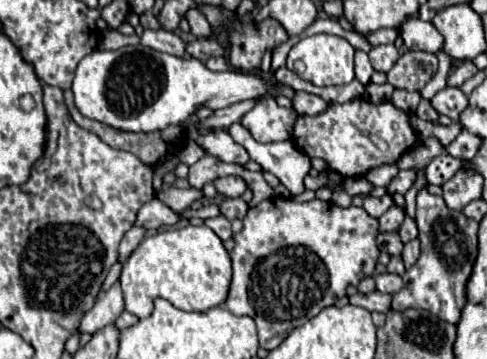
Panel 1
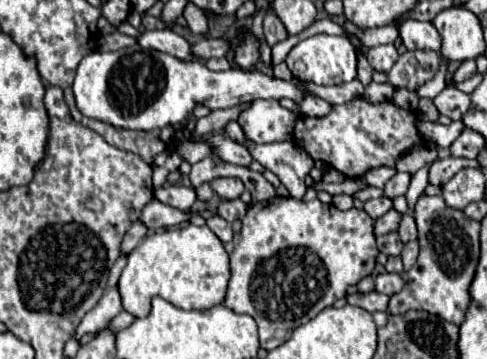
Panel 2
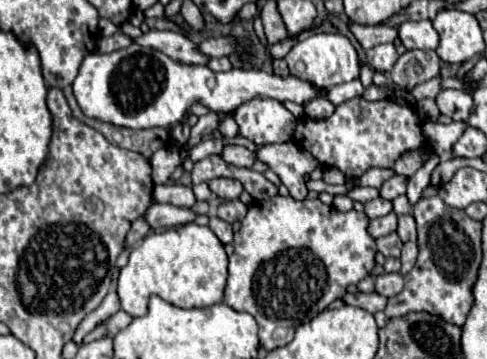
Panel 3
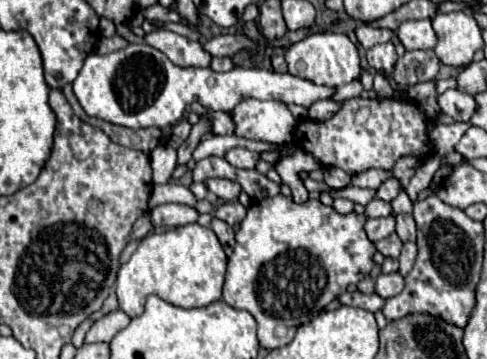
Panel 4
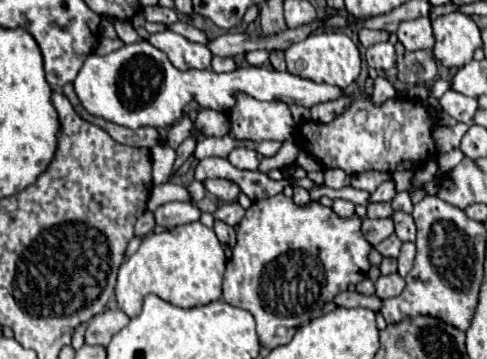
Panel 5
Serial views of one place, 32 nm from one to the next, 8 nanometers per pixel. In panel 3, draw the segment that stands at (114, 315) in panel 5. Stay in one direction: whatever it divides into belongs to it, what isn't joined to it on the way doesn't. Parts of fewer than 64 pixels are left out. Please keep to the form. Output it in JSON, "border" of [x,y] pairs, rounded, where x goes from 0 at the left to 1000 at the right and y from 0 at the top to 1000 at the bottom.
{"border":[[[246,864],[242,875],[234,875],[230,886],[222,886],[209,908],[201,908],[193,925],[177,930],[172,953],[189,953],[189,947],[201,947],[209,936],[238,936],[238,925],[255,919],[267,897],[271,897],[271,880],[263,880],[255,864]]]}

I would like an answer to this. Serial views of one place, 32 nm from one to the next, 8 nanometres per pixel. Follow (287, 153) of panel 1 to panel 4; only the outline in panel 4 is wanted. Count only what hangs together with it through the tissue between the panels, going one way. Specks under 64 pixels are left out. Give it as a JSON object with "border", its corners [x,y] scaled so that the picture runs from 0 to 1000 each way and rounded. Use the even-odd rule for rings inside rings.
{"border":[[[427,312],[423,329],[435,329],[435,373],[480,373],[480,334],[464,312]],[[575,401],[567,418],[534,423],[534,440],[546,446],[546,451],[563,451],[559,468],[575,485],[579,507],[587,518],[595,518],[604,563],[628,563],[632,557],[632,529],[624,524],[616,485],[620,479],[641,479],[657,457],[637,423],[624,423],[624,412],[616,412],[616,407],[604,407],[600,429],[583,429],[583,412],[587,407]]]}

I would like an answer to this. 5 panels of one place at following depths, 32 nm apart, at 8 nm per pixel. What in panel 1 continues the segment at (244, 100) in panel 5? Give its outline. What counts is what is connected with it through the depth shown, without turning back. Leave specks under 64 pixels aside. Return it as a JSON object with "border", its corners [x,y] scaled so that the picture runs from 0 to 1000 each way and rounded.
{"border":[[[550,273],[505,312],[493,345],[509,357],[530,396],[571,396],[600,384],[608,323],[600,301],[575,301],[563,273]]]}

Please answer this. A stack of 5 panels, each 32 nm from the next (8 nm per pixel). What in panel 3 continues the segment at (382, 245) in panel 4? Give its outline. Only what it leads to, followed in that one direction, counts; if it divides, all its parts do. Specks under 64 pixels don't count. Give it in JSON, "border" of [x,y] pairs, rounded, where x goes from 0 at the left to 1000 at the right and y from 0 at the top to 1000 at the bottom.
{"border":[[[813,646],[797,652],[797,657],[784,657],[772,669],[776,680],[776,696],[789,708],[789,713],[805,713],[805,719],[817,719],[821,713],[821,696],[825,696],[825,669],[817,663]]]}

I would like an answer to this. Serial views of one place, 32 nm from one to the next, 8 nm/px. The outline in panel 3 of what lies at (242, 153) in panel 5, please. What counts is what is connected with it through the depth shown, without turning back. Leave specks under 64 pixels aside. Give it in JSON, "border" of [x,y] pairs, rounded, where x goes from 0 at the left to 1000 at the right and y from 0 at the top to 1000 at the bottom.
{"border":[[[472,401],[472,407],[460,407],[456,429],[452,429],[468,457],[480,457],[480,462],[501,462],[501,468],[517,468],[526,435],[501,412],[501,407],[485,407],[485,401]]]}

